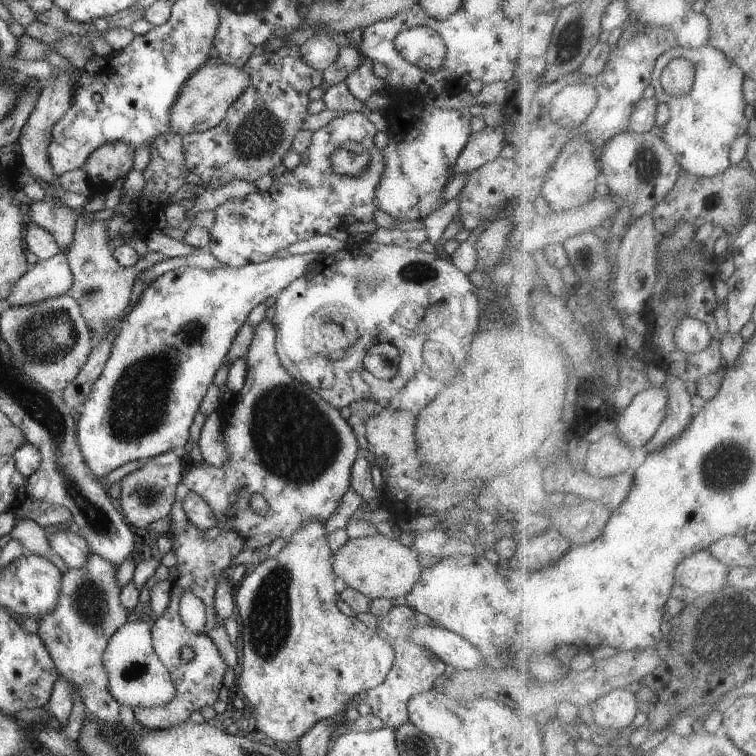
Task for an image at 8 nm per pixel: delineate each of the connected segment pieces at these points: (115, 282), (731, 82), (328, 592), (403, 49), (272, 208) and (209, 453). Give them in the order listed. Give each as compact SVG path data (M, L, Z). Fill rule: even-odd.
M82 213L76 220L73 244L68 252L68 265L74 274L74 284L67 295L72 296L82 310L88 328L92 328L94 343L106 338L110 330L121 325L125 319L124 310L130 306L132 288L137 278L138 270L134 267L124 268L116 262L110 249L107 220L96 220L94 214Z
M712 45L686 49L672 48L659 60L653 75L653 87L658 100L670 104L672 118L662 127L661 137L672 148L678 164L685 172L700 177L714 177L732 166L730 148L736 138L748 134L748 102L746 102L746 72L732 62L722 50ZM686 58L698 66L694 92L688 96L671 96L662 83L662 76L672 60Z
M310 520L308 524L304 524L296 534L289 537L290 542L272 558L266 557L263 562L256 566L248 576L240 579L238 583L238 592L236 592L236 610L240 614L240 621L242 621L242 672L238 676L239 692L244 696L244 699L252 708L256 716L256 728L268 736L268 739L273 743L282 742L282 744L292 744L304 736L314 724L320 720L326 720L330 716L336 716L340 712L346 714L348 710L348 702L356 695L361 695L365 691L375 688L382 684L388 676L388 672L392 670L394 664L394 648L376 632L368 628L363 622L360 622L356 616L350 617L342 614L336 607L336 588L334 587L335 575L333 572L332 562L333 554L328 548L326 540L326 522L322 520Z
M424 26L400 32L394 38L394 45L406 60L414 62L426 72L442 68L442 62L446 59L446 46L442 38L434 30Z
M362 112L345 113L332 118L324 128L316 130L312 136L312 144L301 155L302 160L294 170L286 170L284 174L275 176L274 184L266 192L256 190L245 198L228 198L214 210L216 222L209 230L211 237L206 250L219 262L228 267L244 267L248 264L267 262L274 257L278 250L287 249L289 245L308 240L316 235L328 235L334 228L346 229L355 222L374 222L374 212L380 210L376 206L376 190L384 174L384 152L378 150L374 144L377 134L376 128ZM344 140L361 142L372 156L370 168L356 176L340 176L330 168L330 154L338 150Z
M216 411L208 414L208 418L200 430L199 446L207 464L214 467L226 464L228 450L224 444L223 429Z

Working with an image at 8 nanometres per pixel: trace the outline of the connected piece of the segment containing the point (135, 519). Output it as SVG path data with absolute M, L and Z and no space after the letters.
M169 451L150 458L141 468L130 472L120 480L120 510L124 519L136 530L166 524L171 516L172 505L182 487L182 457L176 451Z

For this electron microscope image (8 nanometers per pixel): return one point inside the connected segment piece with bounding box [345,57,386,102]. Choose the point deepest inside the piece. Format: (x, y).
(362, 83)

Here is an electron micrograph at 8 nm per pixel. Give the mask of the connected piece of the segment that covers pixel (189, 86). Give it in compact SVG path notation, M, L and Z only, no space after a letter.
M219 57L214 59L214 62L198 68L180 88L176 104L172 104L170 130L183 136L194 132L205 132L218 126L226 117L228 108L250 88L250 82L252 78L248 76L248 72L244 72L244 68L226 64Z

